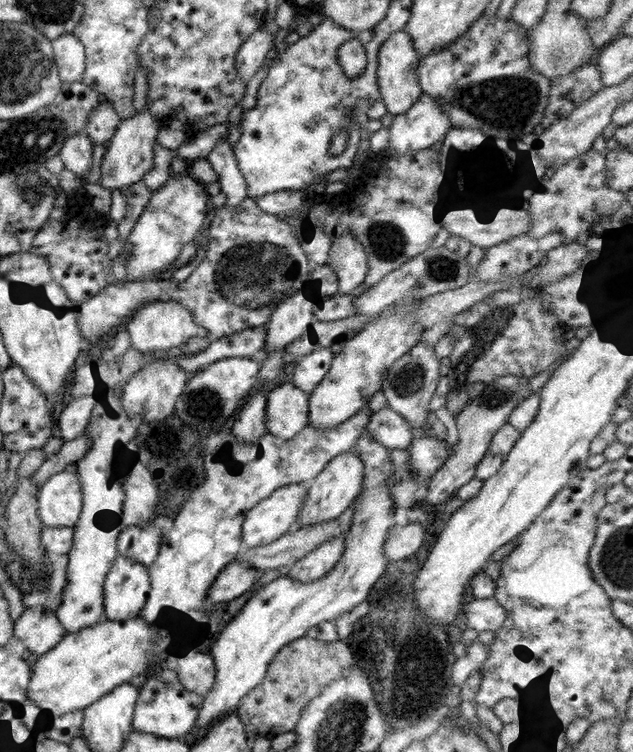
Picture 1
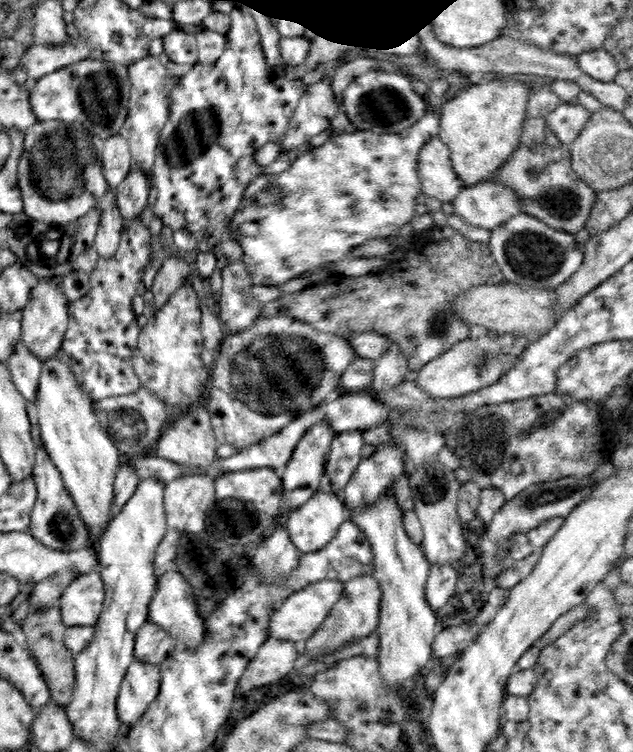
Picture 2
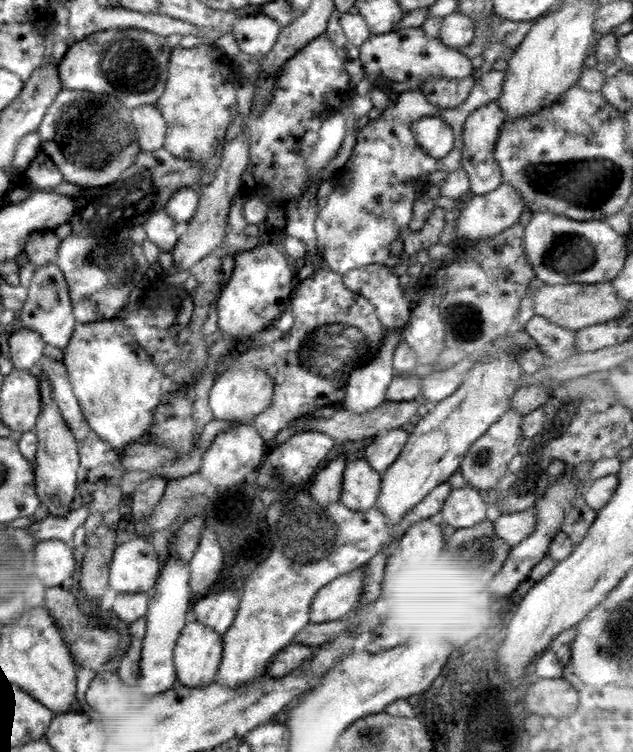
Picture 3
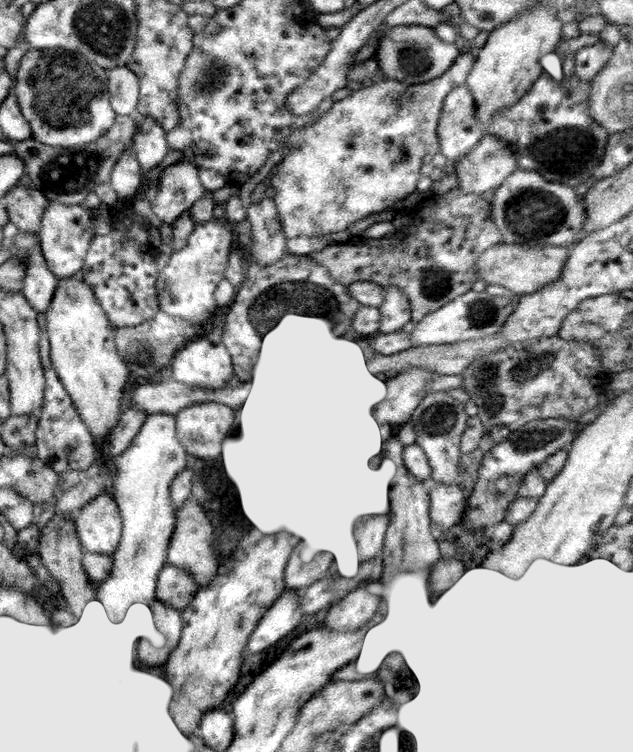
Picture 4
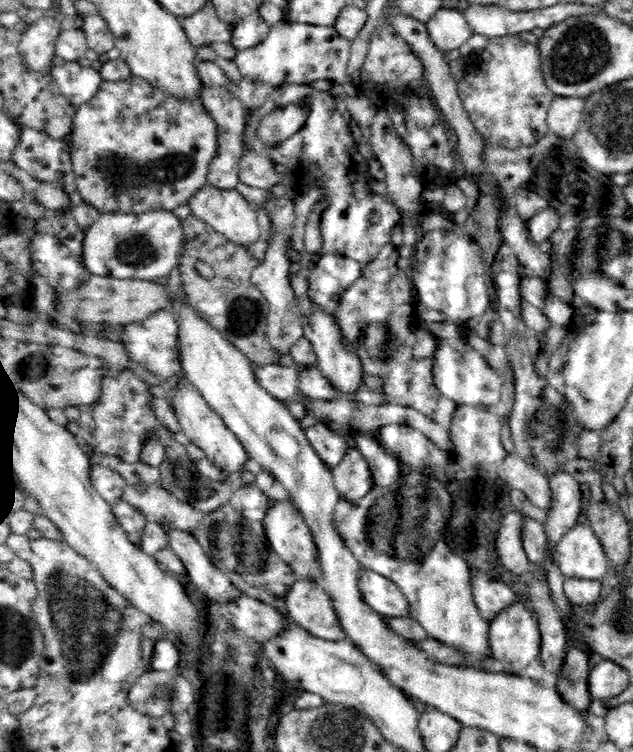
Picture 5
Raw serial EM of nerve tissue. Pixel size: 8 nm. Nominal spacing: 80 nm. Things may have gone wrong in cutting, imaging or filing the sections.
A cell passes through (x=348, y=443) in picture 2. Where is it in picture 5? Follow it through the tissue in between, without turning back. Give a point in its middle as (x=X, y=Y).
(x=330, y=445)

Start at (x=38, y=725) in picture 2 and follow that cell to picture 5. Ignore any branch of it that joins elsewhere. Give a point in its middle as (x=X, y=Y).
(x=608, y=681)

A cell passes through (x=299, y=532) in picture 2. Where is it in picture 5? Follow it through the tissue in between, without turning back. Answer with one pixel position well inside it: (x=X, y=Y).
(x=353, y=479)

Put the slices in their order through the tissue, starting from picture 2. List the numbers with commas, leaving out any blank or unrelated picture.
2, 4, 1, 3, 5

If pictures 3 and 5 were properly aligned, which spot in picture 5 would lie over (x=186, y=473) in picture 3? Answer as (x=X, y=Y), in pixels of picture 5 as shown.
(x=525, y=464)

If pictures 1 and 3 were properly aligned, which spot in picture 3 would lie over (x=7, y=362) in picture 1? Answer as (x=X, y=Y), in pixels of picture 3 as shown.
(x=83, y=432)

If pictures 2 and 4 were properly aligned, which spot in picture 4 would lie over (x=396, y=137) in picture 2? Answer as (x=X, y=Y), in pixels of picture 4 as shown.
(x=421, y=92)

